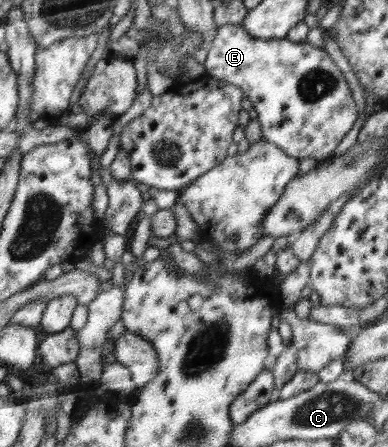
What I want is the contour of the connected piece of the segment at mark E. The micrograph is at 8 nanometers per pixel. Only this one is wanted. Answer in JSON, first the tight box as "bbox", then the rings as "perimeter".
{"bbox":[203,24,357,161],"perimeter":[[[227,24],[218,27],[212,42],[213,45],[207,48],[209,51],[207,60],[203,63],[203,67],[206,69],[206,75],[236,85],[242,91],[243,97],[247,97],[247,99],[251,101],[252,107],[255,107],[255,111],[257,111],[258,118],[256,120],[261,124],[262,139],[266,139],[272,144],[275,144],[279,149],[282,149],[288,157],[294,157],[298,160],[307,159],[307,157],[312,157],[317,161],[325,160],[332,155],[333,150],[341,143],[341,139],[345,137],[345,134],[349,133],[350,129],[353,129],[353,125],[355,125],[355,120],[357,119],[357,106],[355,105],[355,100],[353,99],[351,89],[343,73],[339,70],[325,49],[313,47],[313,45],[310,45],[307,41],[306,43],[293,43],[293,41],[289,41],[285,38],[278,40],[254,38],[244,30],[242,24]]]}

